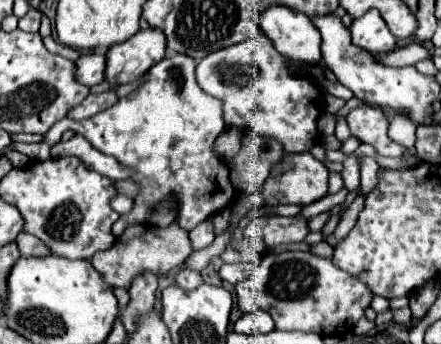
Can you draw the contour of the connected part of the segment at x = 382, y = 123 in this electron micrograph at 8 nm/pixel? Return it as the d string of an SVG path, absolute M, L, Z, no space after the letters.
M358 106L346 116L346 122L348 122L352 136L356 136L364 144L374 146L378 154L394 158L406 152L406 148L402 148L400 144L394 144L388 138L388 120L376 108Z

